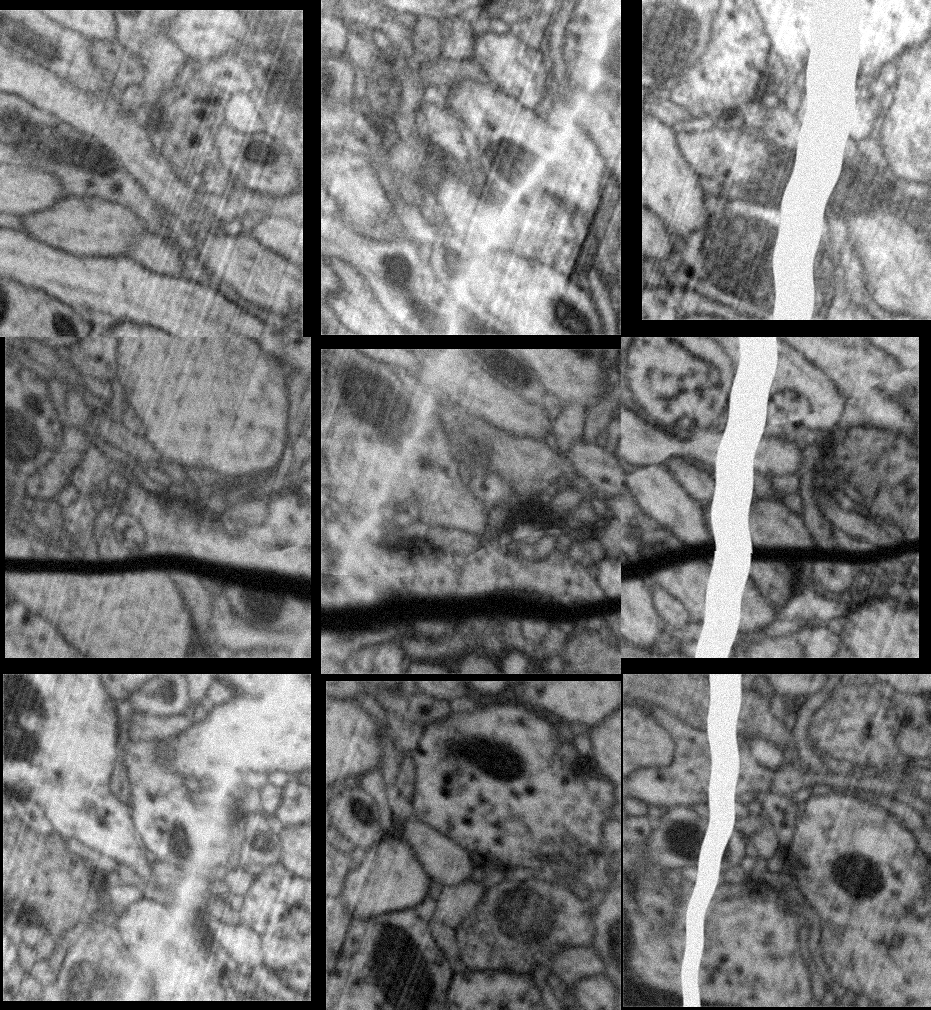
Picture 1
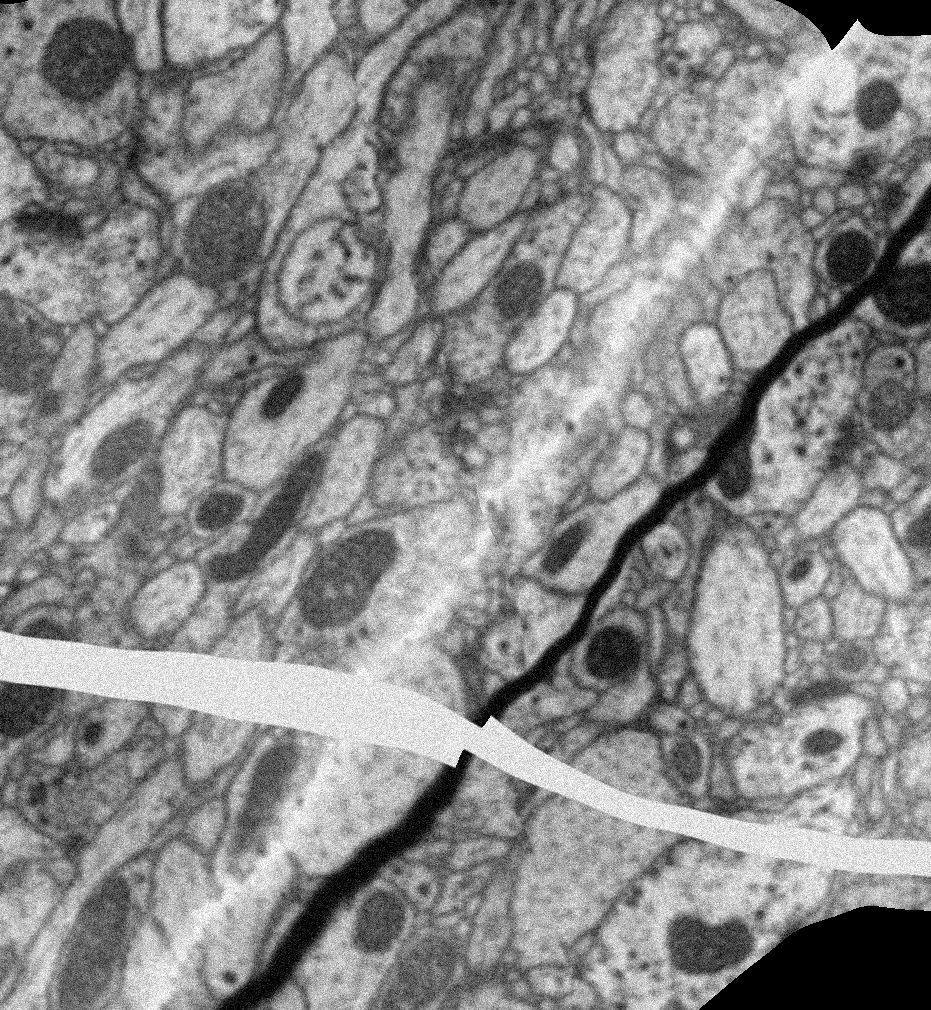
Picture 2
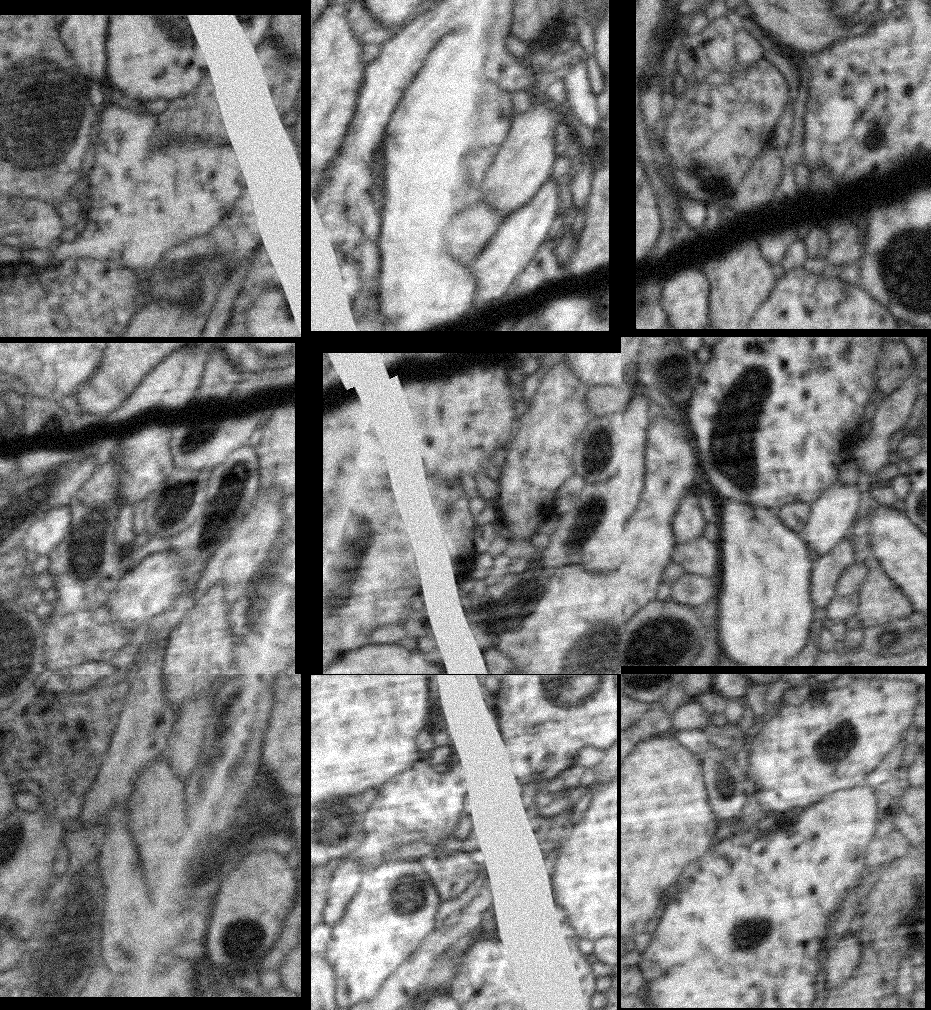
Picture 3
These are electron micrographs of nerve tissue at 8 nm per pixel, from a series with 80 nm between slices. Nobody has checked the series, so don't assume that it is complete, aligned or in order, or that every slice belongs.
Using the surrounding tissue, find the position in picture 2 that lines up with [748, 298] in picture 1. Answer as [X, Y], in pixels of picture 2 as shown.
[260, 237]

